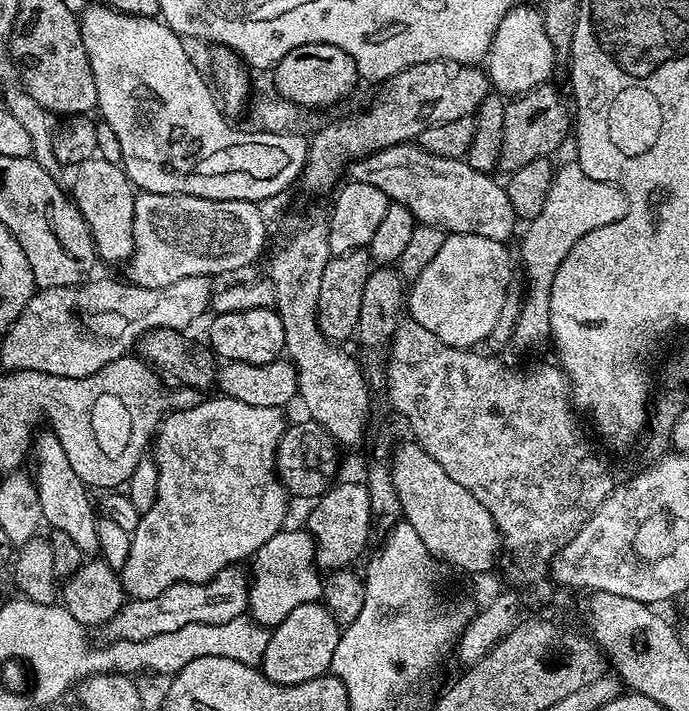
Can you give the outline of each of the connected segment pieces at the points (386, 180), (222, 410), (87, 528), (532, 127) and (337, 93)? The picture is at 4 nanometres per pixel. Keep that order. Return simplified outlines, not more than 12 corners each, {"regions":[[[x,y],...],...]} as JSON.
{"regions":[[[416,142],[353,160],[419,223],[511,241],[495,175]],[[216,394],[154,437],[131,599],[205,584],[285,527],[284,408]],[[50,430],[30,444],[43,523],[99,553],[87,484]],[[549,82],[504,106],[499,171],[549,159],[570,108]],[[329,44],[290,50],[271,76],[302,110],[351,94],[354,58]]]}

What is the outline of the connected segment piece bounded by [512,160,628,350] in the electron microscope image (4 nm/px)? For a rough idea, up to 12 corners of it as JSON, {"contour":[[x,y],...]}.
{"contour":[[575,160],[555,169],[520,246],[530,280],[512,332],[551,337],[550,290],[574,242],[620,221],[624,192]]}

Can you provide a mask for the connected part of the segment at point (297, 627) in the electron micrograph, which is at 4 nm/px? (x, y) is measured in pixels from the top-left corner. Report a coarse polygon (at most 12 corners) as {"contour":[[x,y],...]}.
{"contour":[[323,602],[271,629],[265,678],[285,688],[325,675],[341,625]]}

